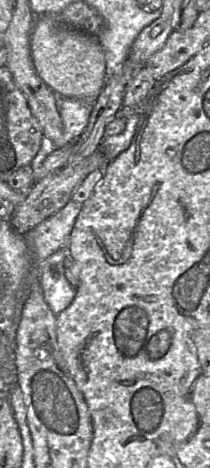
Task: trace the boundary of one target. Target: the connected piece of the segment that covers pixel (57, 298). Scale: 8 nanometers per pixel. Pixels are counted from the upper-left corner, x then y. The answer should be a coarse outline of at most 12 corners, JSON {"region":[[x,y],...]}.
{"region":[[67,248],[37,270],[44,299],[55,315],[76,289],[64,273]]}

